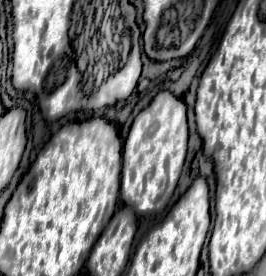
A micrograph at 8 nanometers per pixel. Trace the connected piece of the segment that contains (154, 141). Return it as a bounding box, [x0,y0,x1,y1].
[120,92,188,216]

